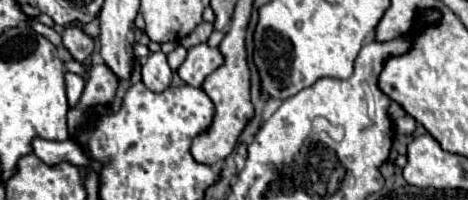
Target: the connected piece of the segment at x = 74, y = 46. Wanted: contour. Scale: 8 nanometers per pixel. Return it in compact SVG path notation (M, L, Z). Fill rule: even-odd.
M66 27L62 33L62 43L76 61L84 61L96 49L96 41L86 35L80 27Z

